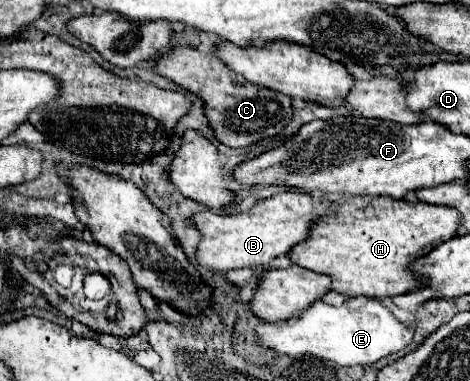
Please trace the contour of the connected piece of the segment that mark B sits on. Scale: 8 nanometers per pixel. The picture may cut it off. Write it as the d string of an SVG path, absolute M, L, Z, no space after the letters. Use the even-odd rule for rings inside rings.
M302 192L274 194L256 202L248 212L214 214L210 210L194 214L194 226L202 238L196 246L196 262L210 272L226 272L232 268L256 268L270 264L276 256L286 254L294 244L306 240L308 226L314 218L334 212L334 202L314 202ZM226 236L226 238L224 238ZM232 236L232 238L230 238Z

